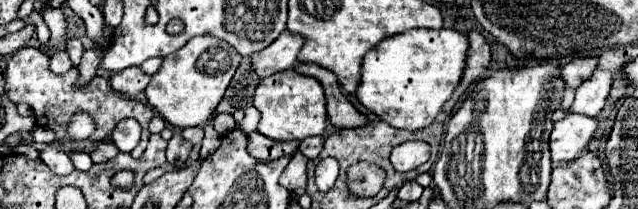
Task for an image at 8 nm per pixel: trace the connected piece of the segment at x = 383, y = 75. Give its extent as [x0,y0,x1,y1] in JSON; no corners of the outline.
[356,29,468,131]

